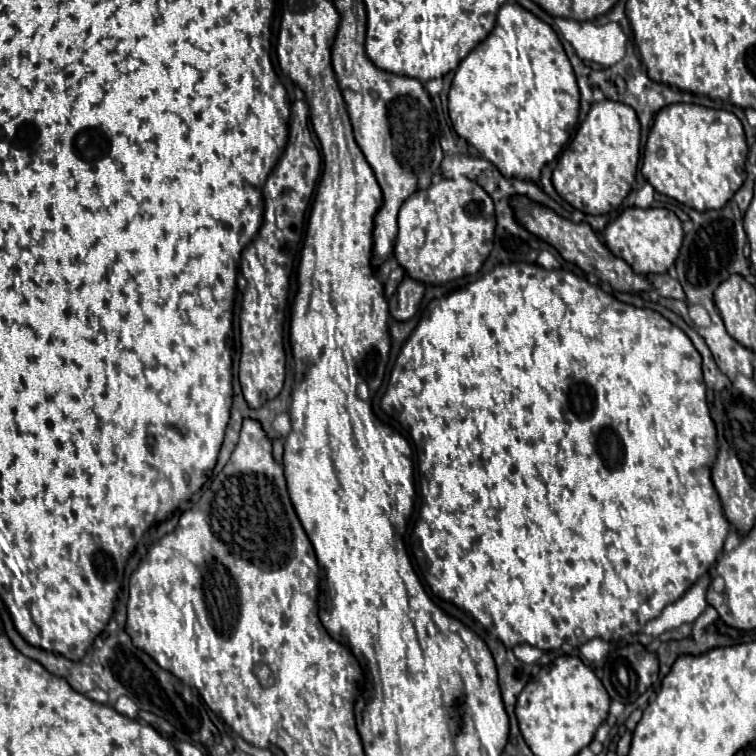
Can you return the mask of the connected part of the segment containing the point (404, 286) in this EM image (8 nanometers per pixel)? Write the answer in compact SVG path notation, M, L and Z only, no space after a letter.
M406 276L404 282L398 286L396 294L388 300L390 302L390 316L396 322L410 320L420 308L422 296L424 296L424 284Z

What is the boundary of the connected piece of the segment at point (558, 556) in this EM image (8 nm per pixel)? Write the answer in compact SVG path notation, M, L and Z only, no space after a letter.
M520 262L520 266L516 266L516 264L496 266L480 280L468 284L464 290L458 290L446 298L432 300L428 304L428 308L424 310L424 316L418 322L416 330L410 334L410 338L402 346L400 356L394 364L386 394L380 402L382 410L388 416L402 422L402 428L406 428L406 432L414 444L414 450L416 450L418 472L420 472L420 492L422 492L424 508L420 510L420 520L416 522L416 528L414 528L414 536L418 540L414 555L426 582L432 588L432 592L436 596L440 596L442 600L454 604L456 608L472 614L492 636L496 636L500 642L504 642L506 648L514 648L518 644L530 644L530 646L536 646L536 648L548 652L548 650L558 650L568 640L572 646L582 646L584 642L588 642L592 638L602 638L602 640L610 642L610 640L620 640L628 634L636 634L638 630L642 632L644 624L652 618L658 618L662 614L662 608L666 608L666 604L672 604L674 600L678 600L678 596L682 596L682 592L686 592L686 588L690 588L690 584L694 584L704 574L708 574L710 566L716 562L718 554L722 552L724 540L730 532L730 522L726 520L726 516L722 512L718 492L714 490L714 484L710 478L712 462L717 456L719 444L716 428L710 418L708 404L706 404L706 390L704 390L704 382L702 382L700 364L702 364L700 354L692 348L690 338L678 326L670 324L662 314L658 314L656 310L650 310L650 308L636 308L632 304L624 304L618 298L606 294L602 288L592 286L588 280L578 278L576 274L566 272L566 270L546 270L538 264L528 264L528 262Z

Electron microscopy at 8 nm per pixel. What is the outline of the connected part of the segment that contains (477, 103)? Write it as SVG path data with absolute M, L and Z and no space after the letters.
M504 4L500 8L494 30L460 62L448 94L448 114L456 134L470 142L504 176L532 182L538 182L542 166L554 160L568 144L578 122L578 108L578 84L560 38L520 4Z

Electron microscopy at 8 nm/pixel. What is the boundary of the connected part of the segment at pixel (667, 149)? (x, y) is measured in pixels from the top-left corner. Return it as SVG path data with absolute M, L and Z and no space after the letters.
M670 104L654 120L644 148L642 174L664 196L698 212L718 210L744 184L746 154L744 128L732 112L696 104Z

